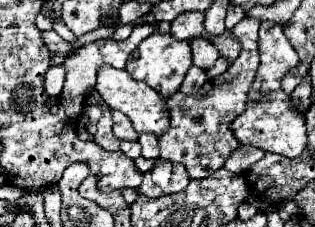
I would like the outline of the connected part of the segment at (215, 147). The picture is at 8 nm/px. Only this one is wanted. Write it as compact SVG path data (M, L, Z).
M252 16L242 18L232 28L232 34L238 38L238 42L242 46L240 56L234 60L234 64L228 66L228 70L224 74L208 80L196 94L184 96L182 92L176 92L168 98L170 128L166 134L158 136L160 158L184 164L190 178L210 176L212 172L222 168L226 158L240 146L234 132L230 130L230 124L236 116L240 116L246 110L248 90L254 82L256 70L260 64L258 30L260 30L260 20L256 20Z

